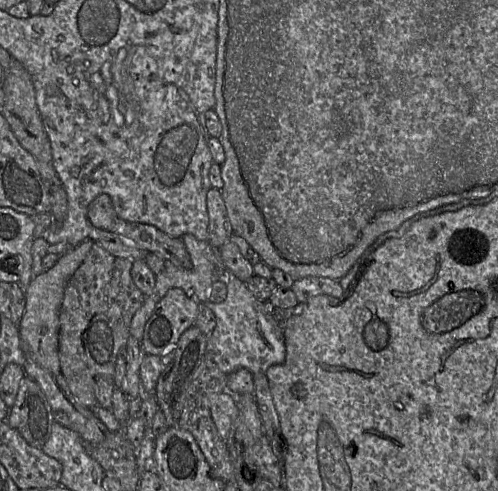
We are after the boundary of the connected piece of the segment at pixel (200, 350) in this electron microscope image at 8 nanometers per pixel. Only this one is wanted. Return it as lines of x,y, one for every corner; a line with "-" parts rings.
196,326
188,328
180,337
171,363
161,372
156,389
155,398
159,409
164,413
167,427
177,425
183,411
187,389
194,379
194,373
205,359
209,337

